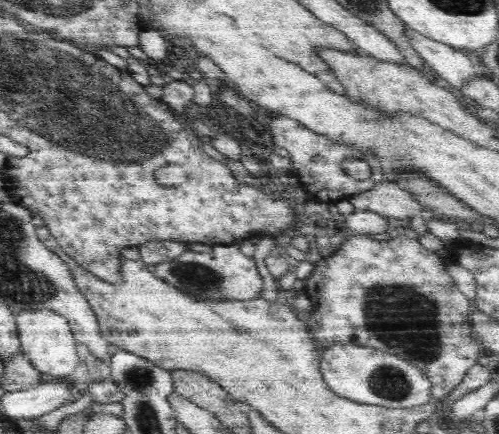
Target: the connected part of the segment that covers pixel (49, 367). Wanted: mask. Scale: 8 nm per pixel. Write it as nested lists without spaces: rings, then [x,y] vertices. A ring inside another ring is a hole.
[[[23,310],[16,316],[22,353],[31,364],[46,377],[71,375],[80,364],[78,343],[67,319],[51,310]]]

